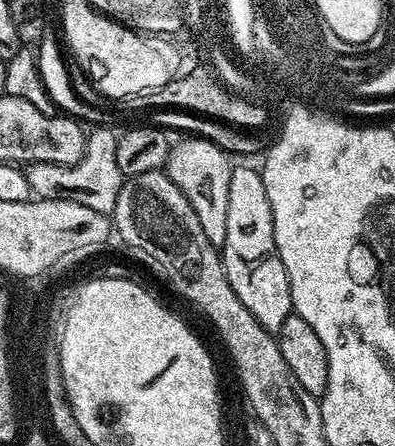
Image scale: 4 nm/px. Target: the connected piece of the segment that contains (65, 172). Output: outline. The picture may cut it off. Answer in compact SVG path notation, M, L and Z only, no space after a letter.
M98 125L89 132L86 140L86 152L80 161L70 167L68 165L52 165L51 163L32 163L25 168L26 180L31 192L39 199L67 199L80 205L88 205L88 209L96 209L96 213L109 216L116 205L116 197L120 197L123 173L116 163L116 149L119 136L114 133L113 126Z

